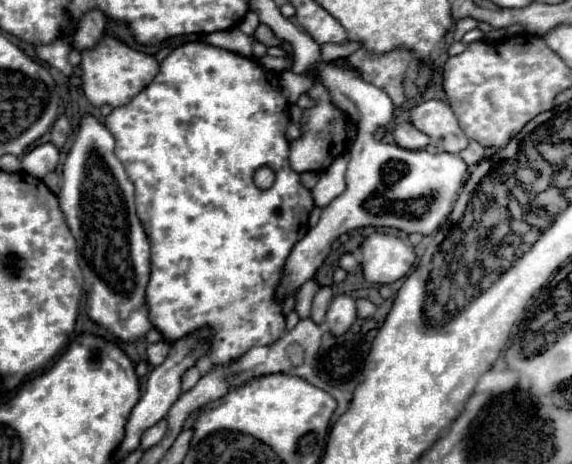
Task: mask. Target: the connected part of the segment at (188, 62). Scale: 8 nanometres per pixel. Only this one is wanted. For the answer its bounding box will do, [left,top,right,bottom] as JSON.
[104,42,314,366]

